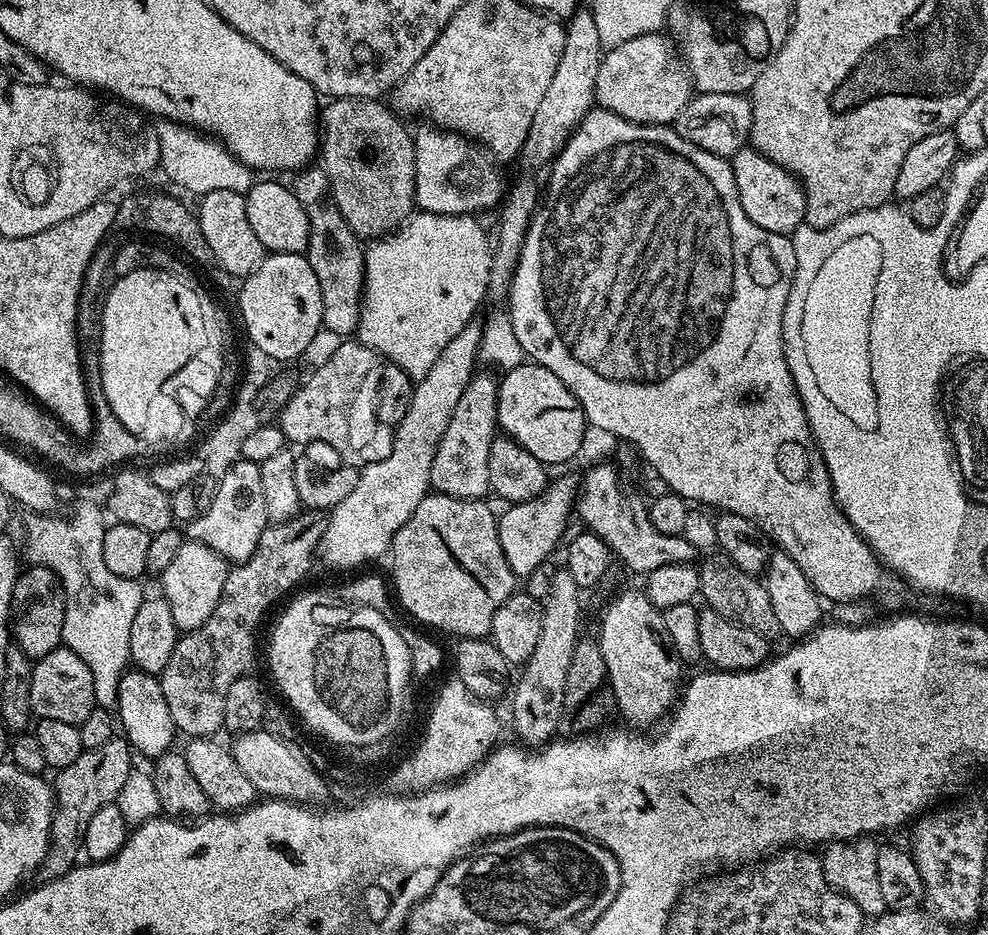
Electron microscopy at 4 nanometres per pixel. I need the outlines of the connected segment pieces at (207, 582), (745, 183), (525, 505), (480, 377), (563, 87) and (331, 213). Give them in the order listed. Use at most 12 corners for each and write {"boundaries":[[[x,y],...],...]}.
{"boundaries":[[[188,540],[162,577],[181,633],[214,614],[228,561]],[[751,146],[730,158],[754,226],[791,237],[804,187]],[[560,476],[535,500],[505,507],[498,538],[527,578],[555,550],[577,481]],[[473,375],[430,470],[437,493],[489,495],[499,379]],[[591,11],[567,21],[522,160],[551,165],[596,104],[605,51]],[[323,167],[291,181],[310,222],[306,253],[323,327],[359,329],[364,250]]]}

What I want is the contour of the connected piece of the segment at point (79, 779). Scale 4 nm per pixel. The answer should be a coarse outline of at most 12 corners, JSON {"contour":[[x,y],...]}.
{"contour":[[113,738],[54,779],[52,840],[38,872],[53,880],[82,852],[90,818],[134,771]]}

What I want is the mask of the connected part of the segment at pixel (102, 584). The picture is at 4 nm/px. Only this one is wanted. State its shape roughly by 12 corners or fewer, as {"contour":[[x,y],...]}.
{"contour":[[105,513],[32,514],[24,552],[66,598],[63,647],[118,702],[146,599],[102,558]]}

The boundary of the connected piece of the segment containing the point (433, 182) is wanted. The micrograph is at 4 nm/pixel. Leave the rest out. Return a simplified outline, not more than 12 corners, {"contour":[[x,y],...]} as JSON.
{"contour":[[414,132],[416,208],[499,205],[497,161],[457,133]]}

